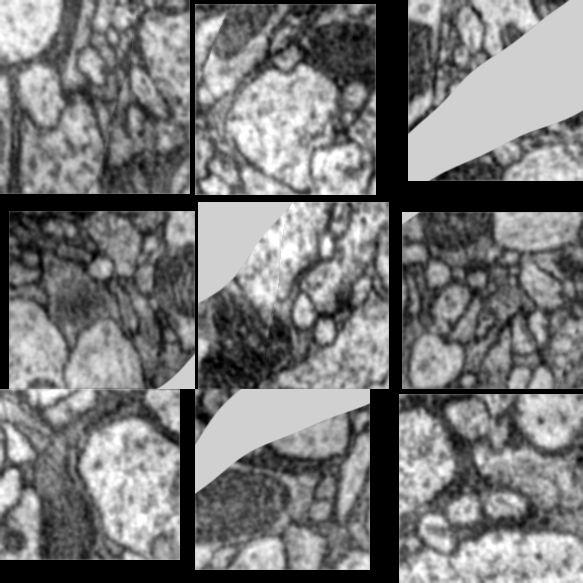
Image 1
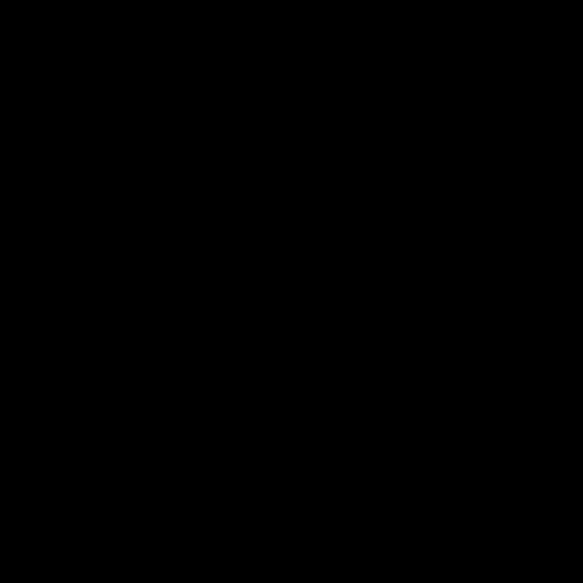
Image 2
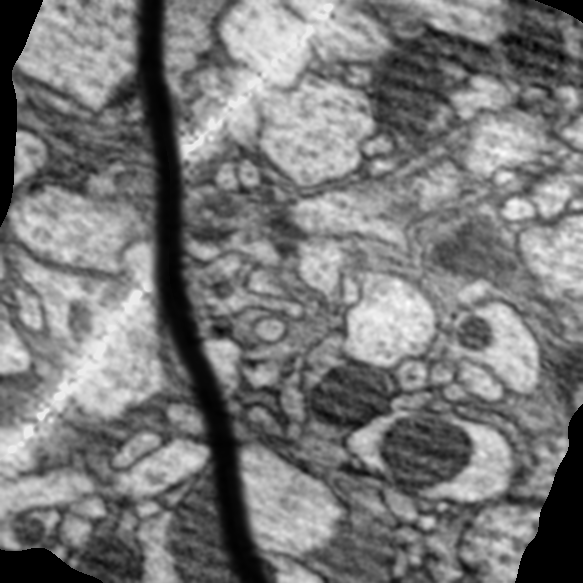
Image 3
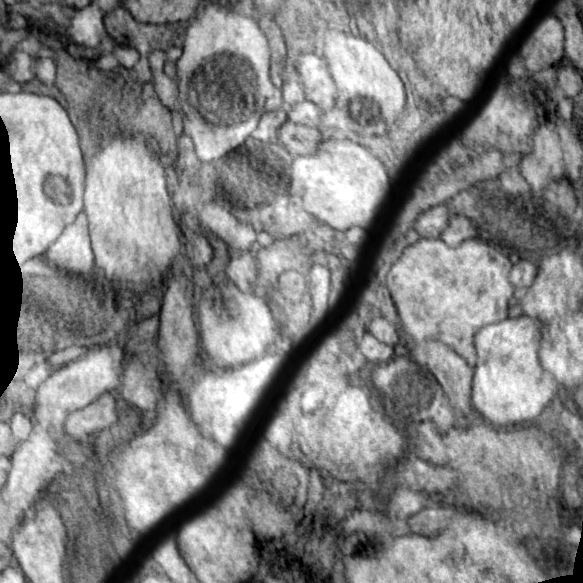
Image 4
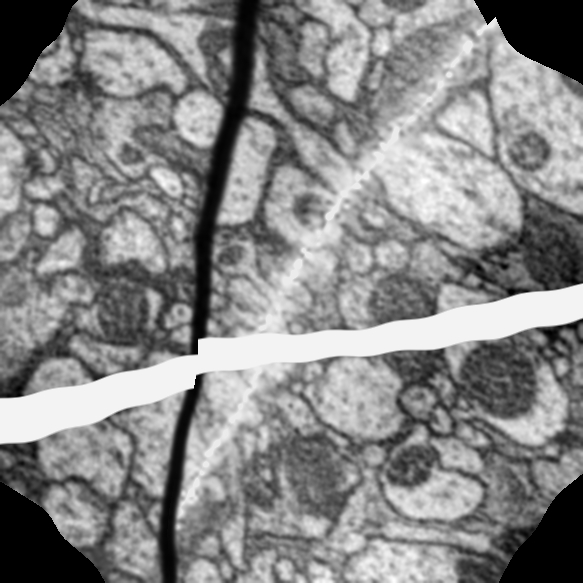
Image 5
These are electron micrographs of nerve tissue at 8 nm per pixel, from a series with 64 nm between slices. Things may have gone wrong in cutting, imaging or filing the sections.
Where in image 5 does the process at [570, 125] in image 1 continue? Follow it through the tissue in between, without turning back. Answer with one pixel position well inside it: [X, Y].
[413, 484]

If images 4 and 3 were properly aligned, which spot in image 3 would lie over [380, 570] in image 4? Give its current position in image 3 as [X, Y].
[103, 76]

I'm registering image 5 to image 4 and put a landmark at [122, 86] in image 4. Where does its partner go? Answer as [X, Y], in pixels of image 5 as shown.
[563, 274]

